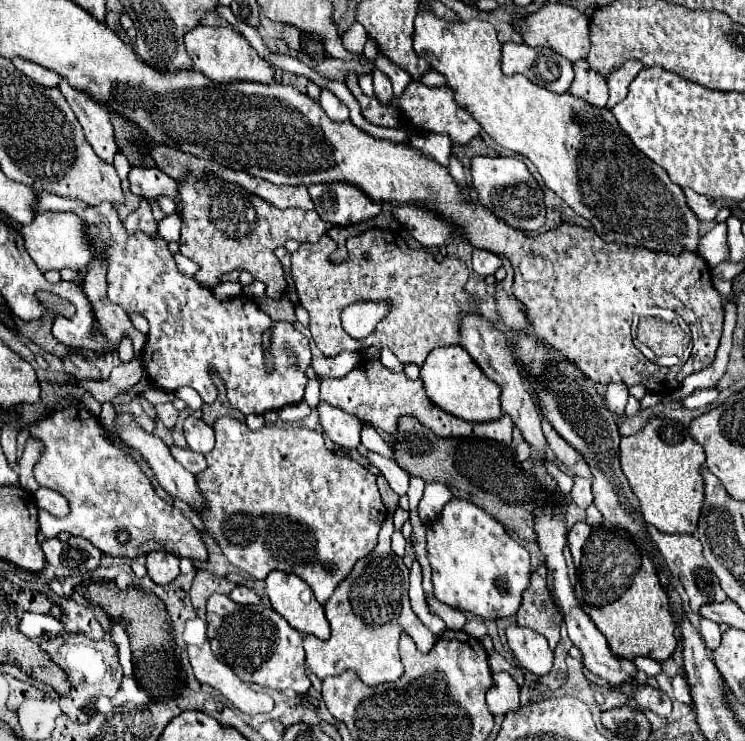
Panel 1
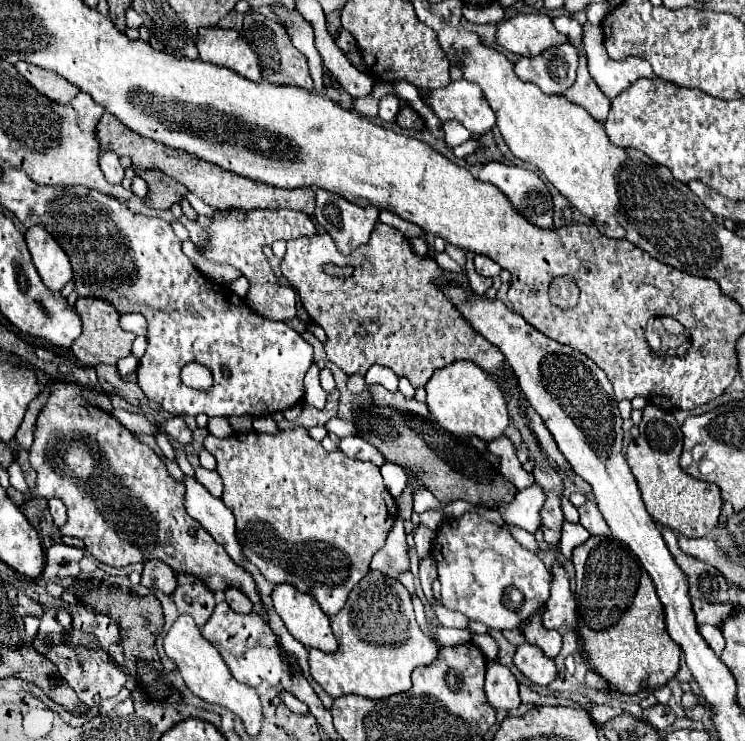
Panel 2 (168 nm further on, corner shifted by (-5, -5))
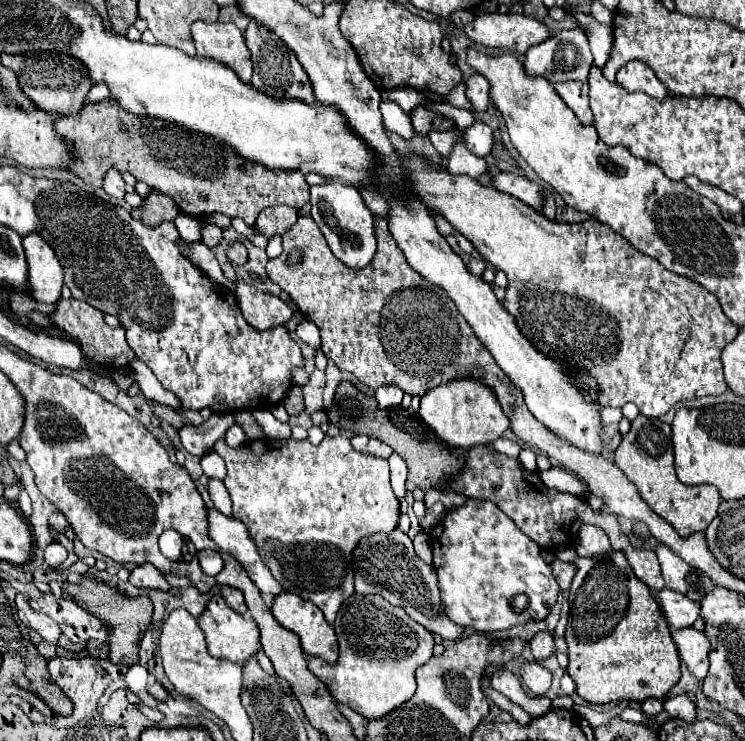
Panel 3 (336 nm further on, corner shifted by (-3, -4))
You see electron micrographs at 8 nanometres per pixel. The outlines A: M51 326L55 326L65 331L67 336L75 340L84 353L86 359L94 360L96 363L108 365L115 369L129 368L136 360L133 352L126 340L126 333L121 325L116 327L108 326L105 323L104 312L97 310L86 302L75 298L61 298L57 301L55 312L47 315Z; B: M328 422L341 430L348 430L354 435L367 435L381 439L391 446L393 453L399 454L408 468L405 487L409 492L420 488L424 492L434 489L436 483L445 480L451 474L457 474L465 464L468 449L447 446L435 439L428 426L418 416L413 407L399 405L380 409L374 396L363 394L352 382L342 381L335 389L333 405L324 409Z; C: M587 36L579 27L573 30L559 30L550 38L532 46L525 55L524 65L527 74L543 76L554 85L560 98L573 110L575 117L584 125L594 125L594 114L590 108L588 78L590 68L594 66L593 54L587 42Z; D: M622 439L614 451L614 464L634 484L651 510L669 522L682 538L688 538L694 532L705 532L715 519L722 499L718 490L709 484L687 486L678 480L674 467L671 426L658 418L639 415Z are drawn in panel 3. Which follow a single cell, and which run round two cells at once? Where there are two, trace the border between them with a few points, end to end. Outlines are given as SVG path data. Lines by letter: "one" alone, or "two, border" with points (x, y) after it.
A: one
B: one
C: two, border (587, 83), (580, 80), (563, 80), (553, 84)
D: one

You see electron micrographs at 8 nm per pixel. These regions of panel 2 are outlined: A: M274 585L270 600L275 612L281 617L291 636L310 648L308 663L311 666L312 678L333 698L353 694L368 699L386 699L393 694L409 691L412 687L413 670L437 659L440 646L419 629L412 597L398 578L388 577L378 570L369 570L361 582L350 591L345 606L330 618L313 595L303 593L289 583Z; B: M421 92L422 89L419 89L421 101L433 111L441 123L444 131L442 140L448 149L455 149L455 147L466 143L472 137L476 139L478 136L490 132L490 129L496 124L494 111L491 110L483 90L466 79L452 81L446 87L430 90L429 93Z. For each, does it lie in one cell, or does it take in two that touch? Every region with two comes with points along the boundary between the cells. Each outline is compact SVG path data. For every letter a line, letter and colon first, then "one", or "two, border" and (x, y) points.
A: two, border (330, 618), (329, 624), (337, 641), (337, 648), (332, 652), (310, 648)
B: two, border (442, 126), (448, 121), (457, 121), (473, 136)

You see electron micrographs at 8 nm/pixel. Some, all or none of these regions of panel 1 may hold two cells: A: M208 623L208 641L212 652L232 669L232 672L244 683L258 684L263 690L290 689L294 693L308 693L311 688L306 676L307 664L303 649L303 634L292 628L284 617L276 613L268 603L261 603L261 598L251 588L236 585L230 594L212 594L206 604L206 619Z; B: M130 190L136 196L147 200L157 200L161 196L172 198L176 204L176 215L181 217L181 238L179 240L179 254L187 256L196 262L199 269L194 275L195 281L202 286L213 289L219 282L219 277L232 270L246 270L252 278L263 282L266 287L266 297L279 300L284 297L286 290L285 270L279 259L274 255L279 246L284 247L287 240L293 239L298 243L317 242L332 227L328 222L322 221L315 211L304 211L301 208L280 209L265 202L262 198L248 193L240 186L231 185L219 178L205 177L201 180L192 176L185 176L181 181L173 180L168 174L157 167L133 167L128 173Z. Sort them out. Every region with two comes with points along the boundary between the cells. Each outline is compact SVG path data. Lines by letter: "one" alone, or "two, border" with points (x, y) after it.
A: two, border (227, 594), (233, 601), (238, 603), (260, 603)
B: two, border (178, 181), (180, 199), (181, 216)

